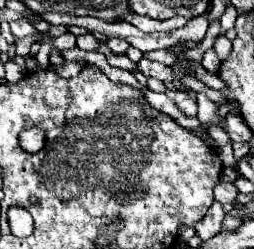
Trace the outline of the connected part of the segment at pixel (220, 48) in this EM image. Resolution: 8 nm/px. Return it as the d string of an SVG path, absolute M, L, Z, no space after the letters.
M219 35L217 41L215 41L215 45L213 45L213 49L215 49L215 53L219 55L219 59L225 61L225 59L229 59L229 55L231 55L231 41L229 41L227 37Z

